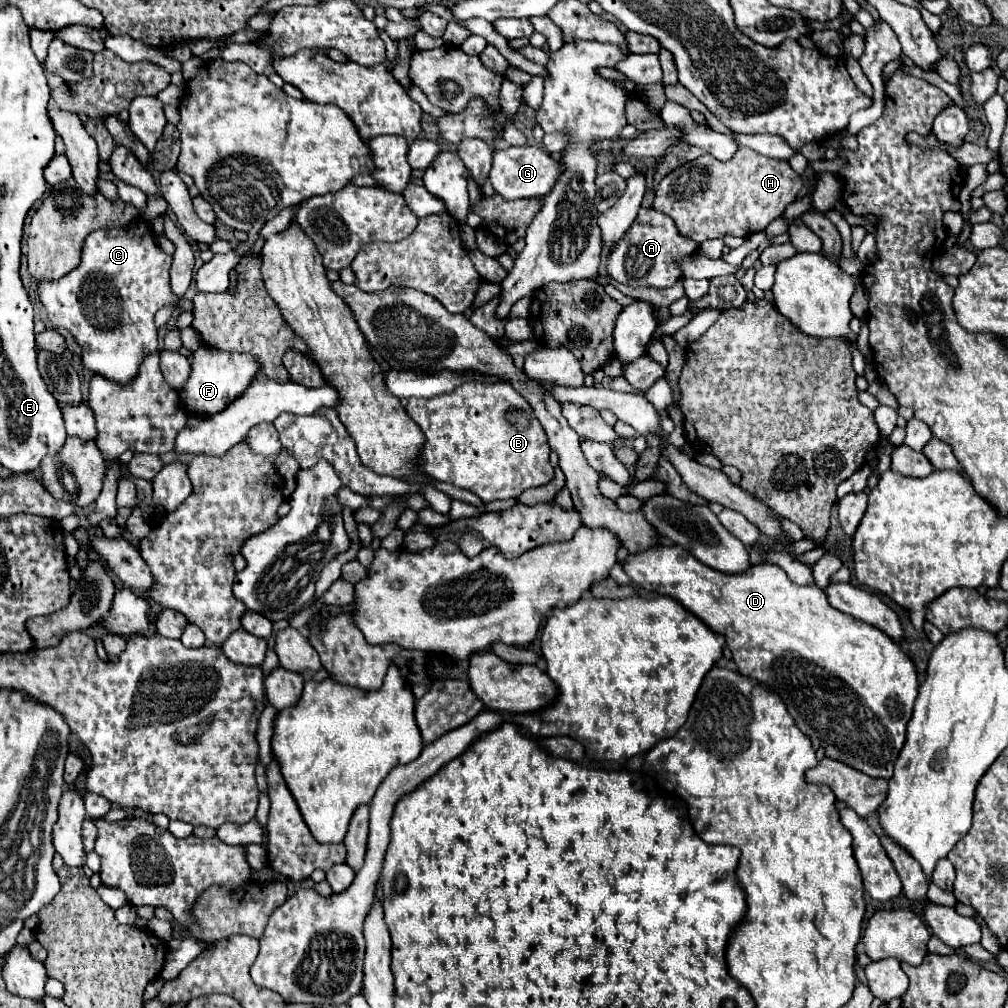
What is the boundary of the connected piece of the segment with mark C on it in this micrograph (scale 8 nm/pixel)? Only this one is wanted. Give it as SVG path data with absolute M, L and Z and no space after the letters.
M141 217L135 223L131 223L127 231L91 233L83 243L81 265L75 271L63 275L63 279L57 279L53 283L39 283L37 291L41 303L49 313L51 323L55 327L67 329L81 345L83 367L117 385L127 385L137 377L143 359L151 353L159 353L157 327L153 317L163 305L177 299L169 289L169 267L171 257L159 251L159 247L155 245L151 225L147 223L147 219Z

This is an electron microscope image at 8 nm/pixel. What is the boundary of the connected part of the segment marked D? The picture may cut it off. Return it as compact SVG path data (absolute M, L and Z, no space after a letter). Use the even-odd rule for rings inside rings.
M657 545L657 547L649 547L647 551L639 551L639 553L629 553L623 561L619 561L619 565L623 567L623 571L627 573L627 577L631 579L631 583L645 591L645 593L657 593L657 595L667 595L675 601L679 601L687 611L695 613L695 617L699 617L711 631L719 633L725 637L727 641L727 647L733 655L733 661L737 663L737 669L743 673L743 675L749 675L753 679L757 679L759 683L767 683L775 693L779 693L779 697L785 701L789 713L793 715L797 727L811 739L819 739L821 745L825 747L825 753L827 757L831 759L837 759L837 761L843 761L851 767L855 767L857 771L863 771L865 775L869 777L883 777L883 779L891 779L893 775L893 765L895 765L895 759L905 743L905 727L913 715L913 703L917 699L917 673L915 673L915 665L913 661L903 653L903 649L893 643L893 639L889 639L883 631L879 633L879 629L847 615L847 613L841 613L839 609L831 607L829 601L827 601L827 595L815 587L815 585L797 585L793 583L787 573L777 567L777 565L769 565L769 563L759 563L759 565L751 565L747 571L741 571L741 573L721 573L721 571L715 571L707 565L703 565L701 561L697 561L689 551L685 551L685 547L679 547L679 545Z

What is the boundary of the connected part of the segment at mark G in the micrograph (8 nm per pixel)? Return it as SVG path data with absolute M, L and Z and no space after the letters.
M527 145L527 147L507 147L493 153L493 165L489 173L489 181L495 189L495 193L503 195L505 199L529 199L529 197L543 197L553 187L555 179L559 177L559 163L549 157L539 147Z

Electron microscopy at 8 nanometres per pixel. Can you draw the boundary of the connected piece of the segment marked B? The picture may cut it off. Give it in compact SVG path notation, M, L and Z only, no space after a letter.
M469 381L469 383L463 383L461 387L457 387L455 391L451 393L443 393L443 395L435 395L431 399L409 399L407 403L407 413L411 415L411 419L421 425L425 437L427 437L427 443L421 451L421 457L423 457L423 471L429 473L433 479L437 481L443 481L443 483L453 483L455 487L461 487L461 489L467 489L471 493L475 493L483 503L489 503L489 501L497 501L497 499L513 499L513 497L519 497L525 489L533 489L533 487L541 487L541 485L547 485L551 479L553 479L553 467L549 465L549 443L547 443L547 437L545 437L545 431L541 427L541 423L535 419L529 403L513 389L509 387L507 383L483 383L483 381Z

